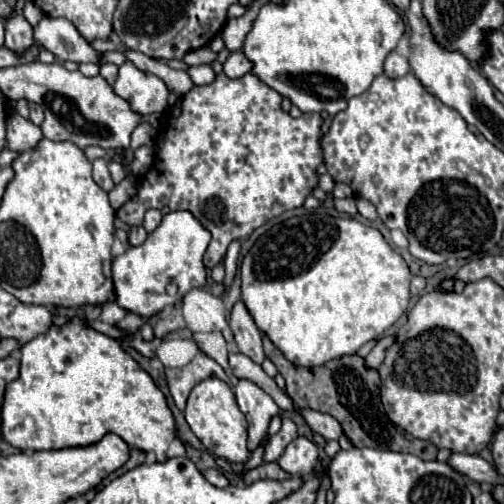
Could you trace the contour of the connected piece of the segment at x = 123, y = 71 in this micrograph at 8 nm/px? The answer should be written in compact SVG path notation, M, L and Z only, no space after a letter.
M131 61L119 67L113 91L121 99L129 101L131 109L135 113L141 113L143 117L163 113L167 109L167 97L169 97L167 85L157 75L137 69Z

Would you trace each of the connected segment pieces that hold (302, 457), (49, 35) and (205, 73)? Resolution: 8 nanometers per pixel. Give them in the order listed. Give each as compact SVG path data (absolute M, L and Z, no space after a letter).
M297 437L291 441L285 449L285 453L279 457L279 467L285 469L289 475L301 475L309 477L317 463L319 463L319 451L317 445L305 437Z
M43 17L33 29L35 43L41 43L53 55L63 61L75 63L97 63L101 65L101 53L95 51L73 27L71 21Z
M199 65L199 67L189 67L187 71L193 79L195 85L205 85L205 83L213 83L215 81L215 71L211 65Z

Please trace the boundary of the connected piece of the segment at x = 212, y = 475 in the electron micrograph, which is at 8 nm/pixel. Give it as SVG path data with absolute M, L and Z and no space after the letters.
M207 469L203 475L205 475L205 479L207 479L211 485L215 485L215 487L219 487L219 489L223 489L223 487L229 485L229 479L227 479L225 473L221 473L219 469Z

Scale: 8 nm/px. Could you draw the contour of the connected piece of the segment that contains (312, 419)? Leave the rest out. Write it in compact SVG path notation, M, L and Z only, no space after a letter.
M303 409L301 415L305 417L311 431L319 433L325 439L339 439L343 435L343 429L341 429L339 421L335 417L331 417L331 415L317 413L317 411L311 411L311 409Z

